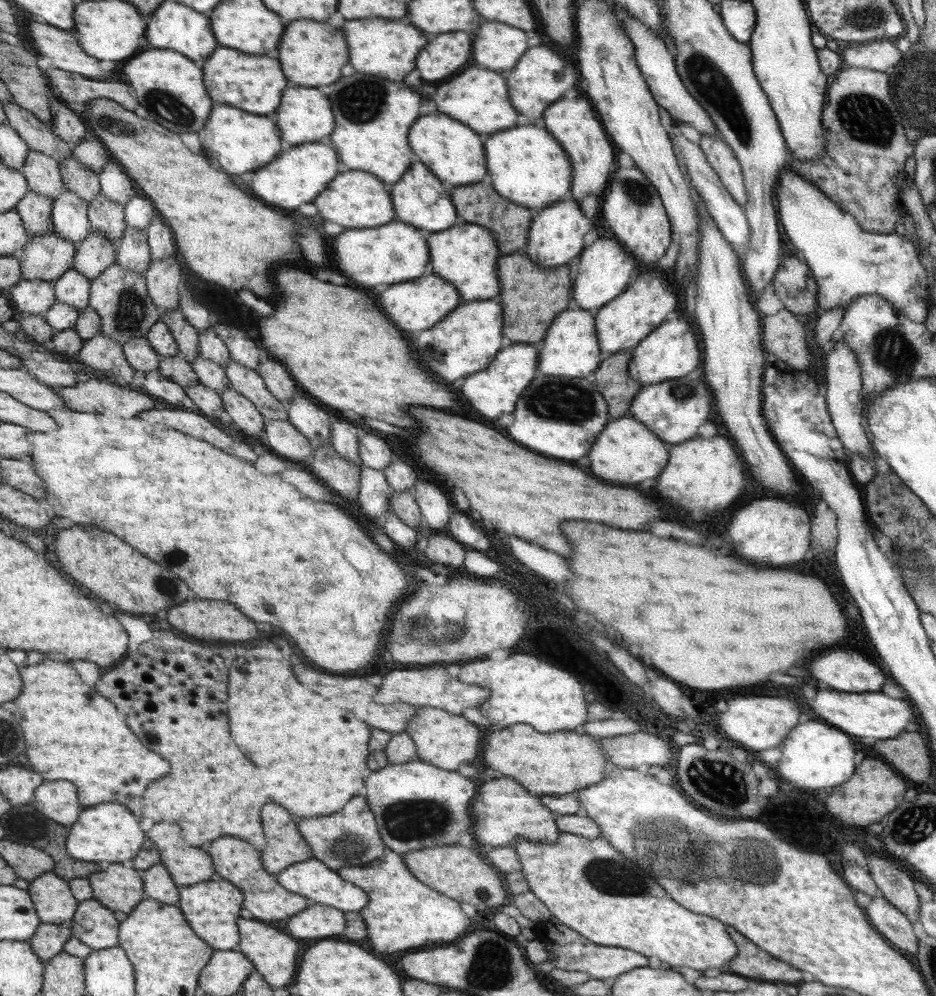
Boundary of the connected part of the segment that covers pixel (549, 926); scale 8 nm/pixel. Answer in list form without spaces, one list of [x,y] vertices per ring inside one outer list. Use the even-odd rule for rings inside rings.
[[[554,918],[536,922],[534,932],[535,939],[548,946],[548,961],[552,962],[556,968],[562,968],[562,970],[586,972],[592,979],[607,980],[608,978],[616,979],[621,977],[621,974],[629,973],[637,968],[648,967],[648,957],[646,955],[622,947],[600,946],[598,943],[590,942],[590,939],[584,938],[570,927],[554,920]]]

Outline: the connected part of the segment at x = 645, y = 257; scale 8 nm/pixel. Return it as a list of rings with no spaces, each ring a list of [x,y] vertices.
[[[635,165],[626,168],[619,166],[614,171],[614,184],[602,202],[602,218],[608,222],[612,238],[616,238],[644,266],[654,268],[654,262],[664,256],[670,244],[673,226],[670,226],[664,202],[656,186]]]

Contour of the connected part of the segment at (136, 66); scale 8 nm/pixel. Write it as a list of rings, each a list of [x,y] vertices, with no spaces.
[[[143,50],[136,58],[131,58],[122,72],[128,76],[128,84],[134,88],[138,102],[162,120],[162,126],[175,133],[202,130],[210,116],[212,100],[202,84],[202,70],[186,55],[176,50]]]

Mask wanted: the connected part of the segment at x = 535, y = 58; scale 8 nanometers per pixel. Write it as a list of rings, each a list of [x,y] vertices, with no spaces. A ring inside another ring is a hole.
[[[536,46],[530,48],[517,62],[518,70],[504,72],[505,78],[510,78],[510,94],[514,94],[512,100],[518,114],[524,114],[528,118],[540,118],[545,110],[558,102],[564,96],[566,90],[574,88],[578,80],[578,72],[574,64],[570,64],[560,52],[556,52],[552,46]]]

